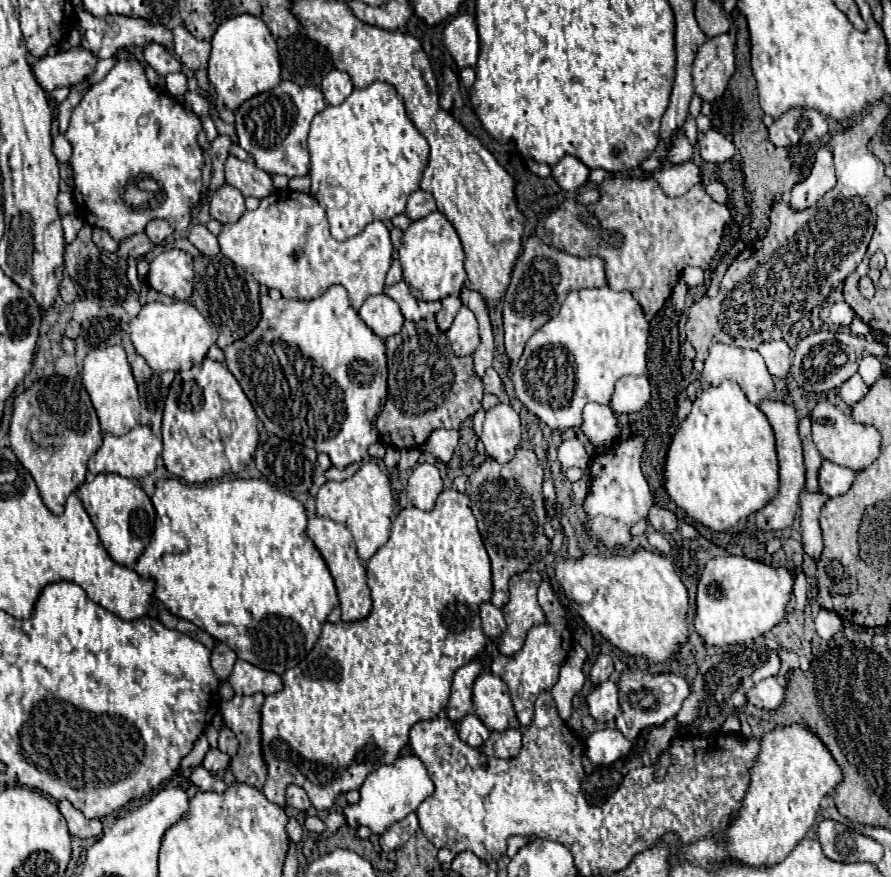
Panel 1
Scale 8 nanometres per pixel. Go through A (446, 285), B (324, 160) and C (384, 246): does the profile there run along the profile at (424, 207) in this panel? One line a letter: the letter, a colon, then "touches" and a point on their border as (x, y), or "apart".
A: touches (424, 216)
B: touches (407, 198)
C: apart

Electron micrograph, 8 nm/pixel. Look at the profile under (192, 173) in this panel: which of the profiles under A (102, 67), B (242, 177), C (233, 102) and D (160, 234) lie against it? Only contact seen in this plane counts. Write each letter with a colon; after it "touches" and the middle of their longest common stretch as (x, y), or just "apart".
A: touches (106, 74)
B: apart
C: apart
D: touches (165, 220)

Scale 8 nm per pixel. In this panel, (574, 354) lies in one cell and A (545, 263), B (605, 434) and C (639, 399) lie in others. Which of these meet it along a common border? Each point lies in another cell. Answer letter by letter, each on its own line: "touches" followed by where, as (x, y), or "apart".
A: touches (555, 315)
B: touches (585, 405)
C: touches (619, 379)

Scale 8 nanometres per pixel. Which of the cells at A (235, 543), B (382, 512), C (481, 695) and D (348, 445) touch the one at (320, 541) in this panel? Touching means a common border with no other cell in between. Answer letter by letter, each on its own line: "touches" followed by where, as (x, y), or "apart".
A: touches (323, 560)
B: touches (347, 530)
C: apart
D: apart

